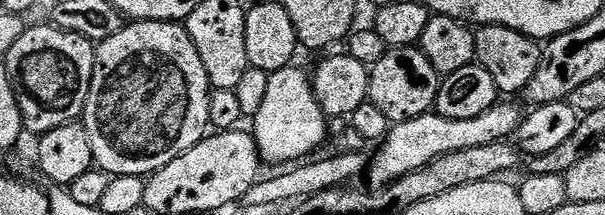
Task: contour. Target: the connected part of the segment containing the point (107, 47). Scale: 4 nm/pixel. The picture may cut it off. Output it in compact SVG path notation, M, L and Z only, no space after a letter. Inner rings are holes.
M132 21L129 22L114 37L102 41L96 47L96 64L92 74L92 84L88 100L84 106L82 122L86 133L90 137L90 149L92 150L92 162L99 170L107 175L139 175L147 177L153 175L158 169L170 165L182 153L186 153L194 145L198 145L209 134L210 124L210 97L212 91L206 77L206 69L202 69L202 57L198 57L198 49L194 49L194 41L188 35L187 30L179 22L174 23L153 23L151 21Z

